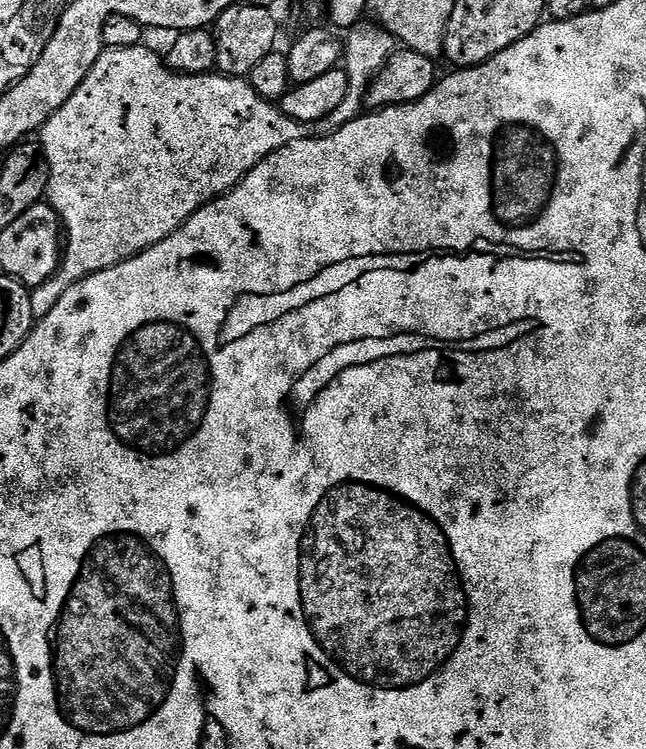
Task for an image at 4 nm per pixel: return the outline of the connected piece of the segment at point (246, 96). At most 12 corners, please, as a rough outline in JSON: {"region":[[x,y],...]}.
{"region":[[398,41],[346,102],[291,120],[247,79],[104,50],[38,132],[60,219],[50,314],[283,144],[361,115]]}

